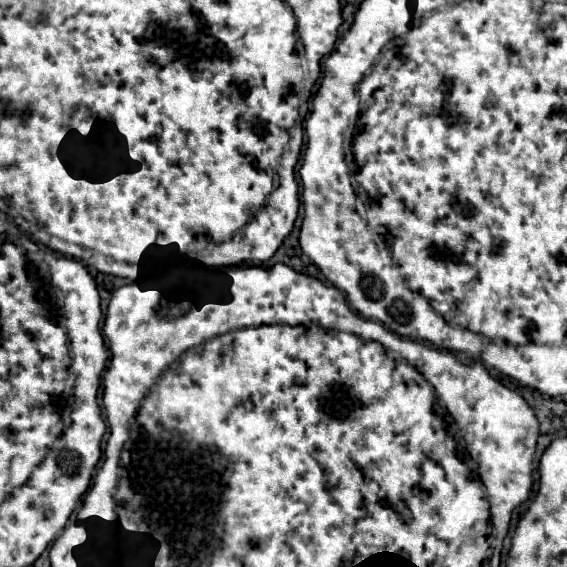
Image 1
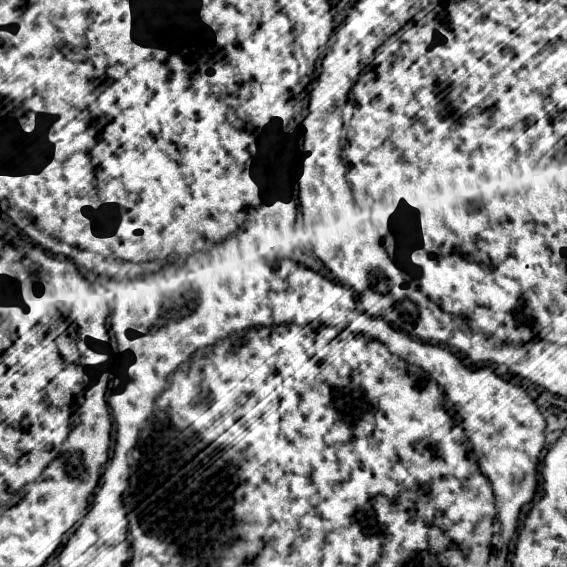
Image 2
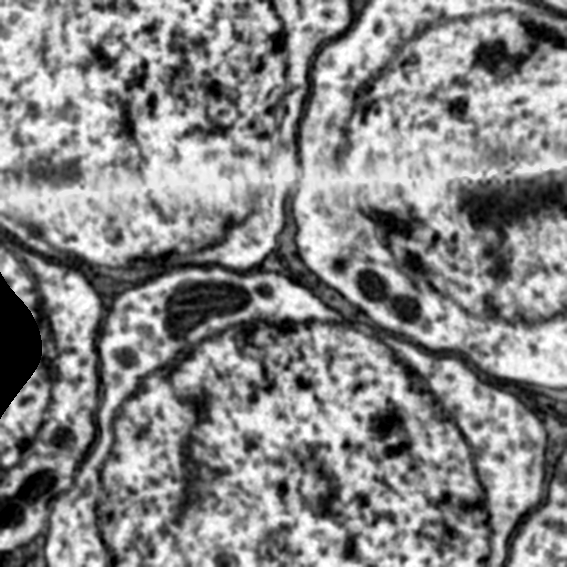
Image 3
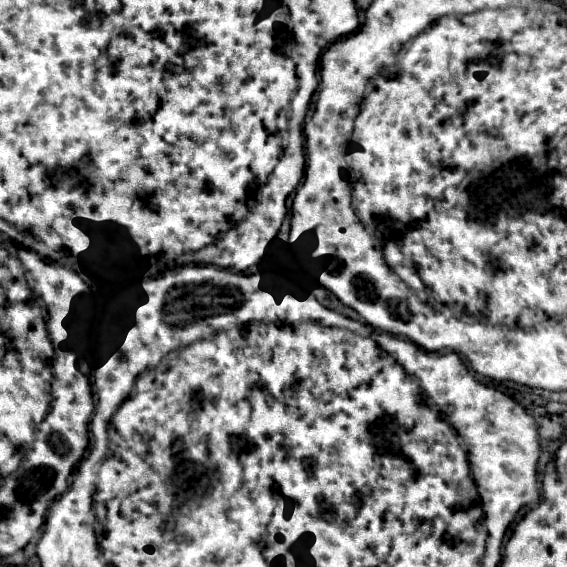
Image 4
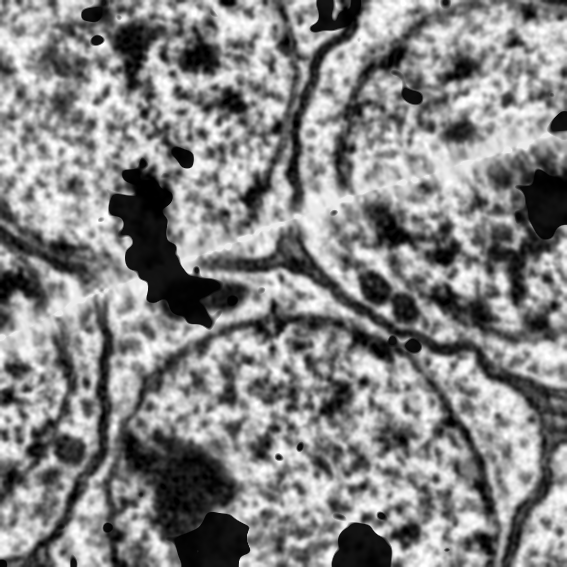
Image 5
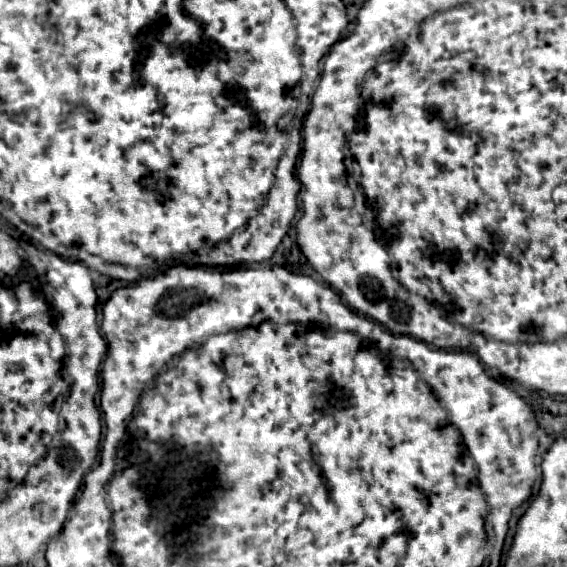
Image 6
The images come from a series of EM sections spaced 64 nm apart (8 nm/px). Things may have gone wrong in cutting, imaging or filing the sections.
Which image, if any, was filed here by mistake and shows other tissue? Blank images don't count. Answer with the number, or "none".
none

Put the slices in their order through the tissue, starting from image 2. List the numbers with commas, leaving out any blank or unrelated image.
2, 1, 6, 5, 4, 3

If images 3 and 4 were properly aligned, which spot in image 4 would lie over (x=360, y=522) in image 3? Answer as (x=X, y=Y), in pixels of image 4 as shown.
(x=352, y=523)

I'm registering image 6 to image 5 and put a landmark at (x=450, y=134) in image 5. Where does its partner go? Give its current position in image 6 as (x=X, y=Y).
(x=455, y=131)

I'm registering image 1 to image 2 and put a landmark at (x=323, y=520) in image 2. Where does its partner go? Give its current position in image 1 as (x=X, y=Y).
(x=317, y=521)

